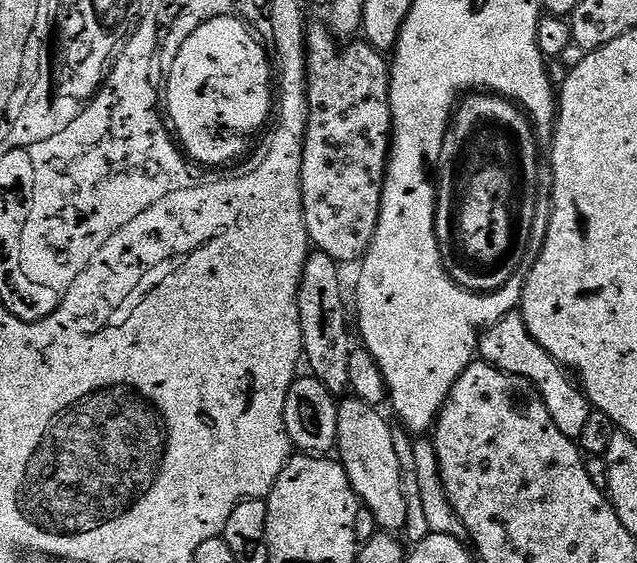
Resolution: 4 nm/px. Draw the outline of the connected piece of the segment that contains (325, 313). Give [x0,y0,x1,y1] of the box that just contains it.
[297,249,354,396]

